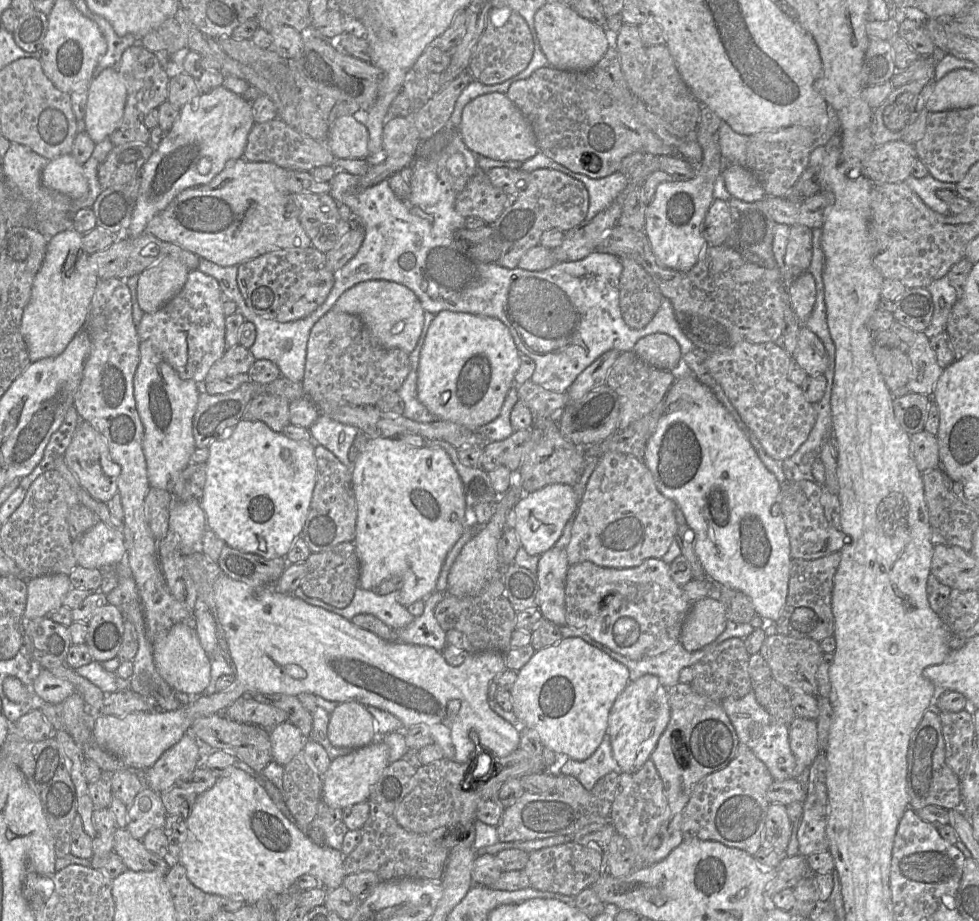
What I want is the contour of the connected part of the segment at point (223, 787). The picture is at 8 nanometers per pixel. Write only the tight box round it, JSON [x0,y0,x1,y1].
[178,763,345,905]

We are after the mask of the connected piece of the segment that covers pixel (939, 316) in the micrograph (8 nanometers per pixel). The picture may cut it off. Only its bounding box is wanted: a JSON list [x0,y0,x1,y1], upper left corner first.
[925,276,958,333]

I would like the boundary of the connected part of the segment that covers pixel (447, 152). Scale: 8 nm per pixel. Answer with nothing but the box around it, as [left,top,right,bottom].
[198,130,697,393]

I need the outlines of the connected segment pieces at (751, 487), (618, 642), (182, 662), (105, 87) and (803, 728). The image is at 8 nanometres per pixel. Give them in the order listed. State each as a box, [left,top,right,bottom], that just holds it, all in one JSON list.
[[643,367,791,621],[566,558,692,660],[153,623,211,695],[81,68,126,144],[789,717,820,779]]

